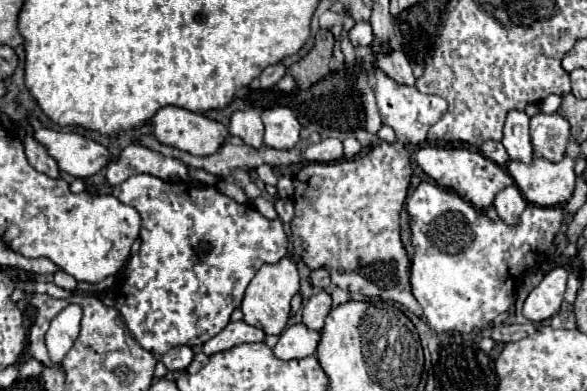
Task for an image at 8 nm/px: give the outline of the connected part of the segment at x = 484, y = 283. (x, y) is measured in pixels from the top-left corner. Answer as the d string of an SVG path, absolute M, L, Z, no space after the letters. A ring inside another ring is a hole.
M421 182L407 198L407 214L411 220L411 244L415 248L411 264L413 296L423 308L423 318L427 326L431 326L435 332L459 334L479 334L493 324L495 316L511 308L515 300L517 280L527 274L529 262L531 270L535 270L535 266L545 260L545 254L551 248L565 218L565 210L561 206L539 208L529 204L523 210L519 222L509 226L501 218L491 220L481 208L475 208L453 190L429 182Z

